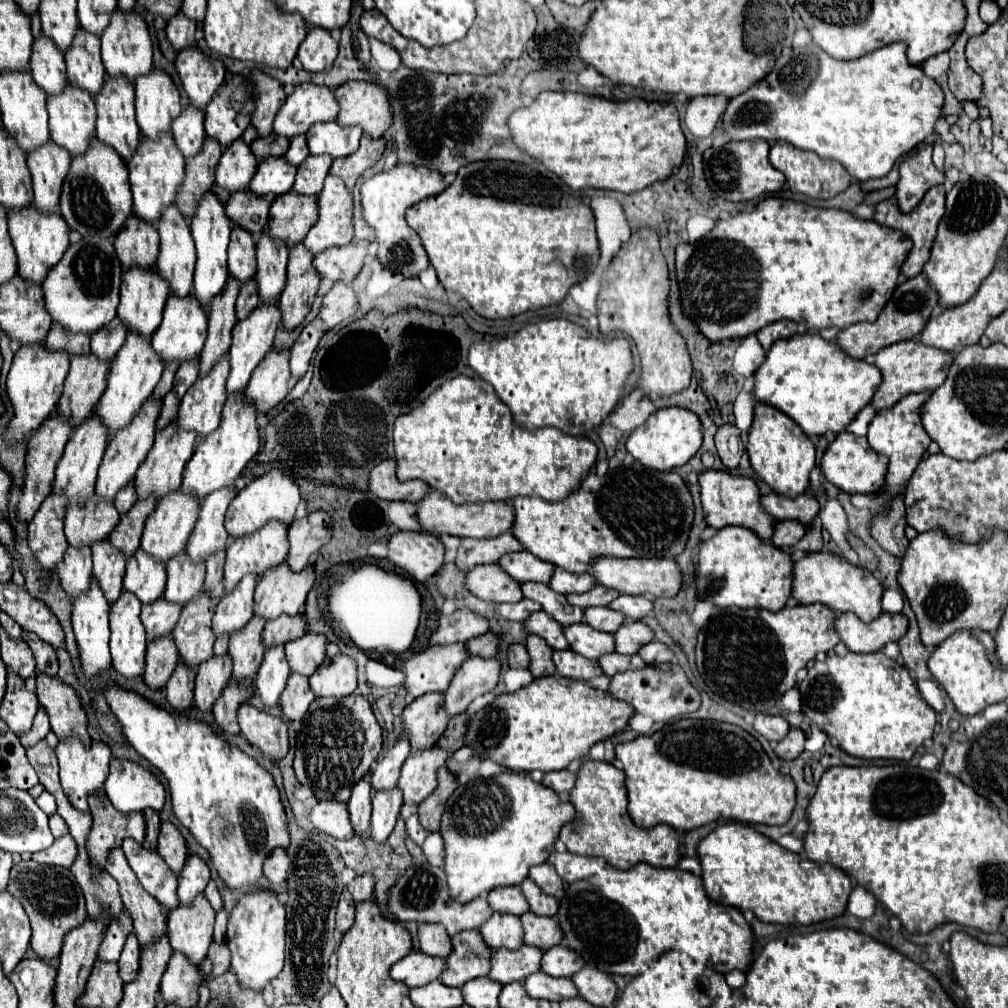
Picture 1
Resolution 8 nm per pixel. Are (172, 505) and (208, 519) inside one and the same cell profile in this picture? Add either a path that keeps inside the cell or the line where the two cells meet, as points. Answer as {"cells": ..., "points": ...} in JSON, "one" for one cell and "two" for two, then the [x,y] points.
{"cells":"two","points":[[186,551],[186,545],[188,544],[189,536],[191,536],[191,532],[193,531],[195,524],[197,523],[197,518],[199,517],[201,501]]}

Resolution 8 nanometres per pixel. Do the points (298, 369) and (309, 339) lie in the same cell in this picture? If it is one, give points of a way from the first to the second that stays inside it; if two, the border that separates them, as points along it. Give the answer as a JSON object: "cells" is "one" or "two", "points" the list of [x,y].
{"cells":"one","points":[[301,354]]}

